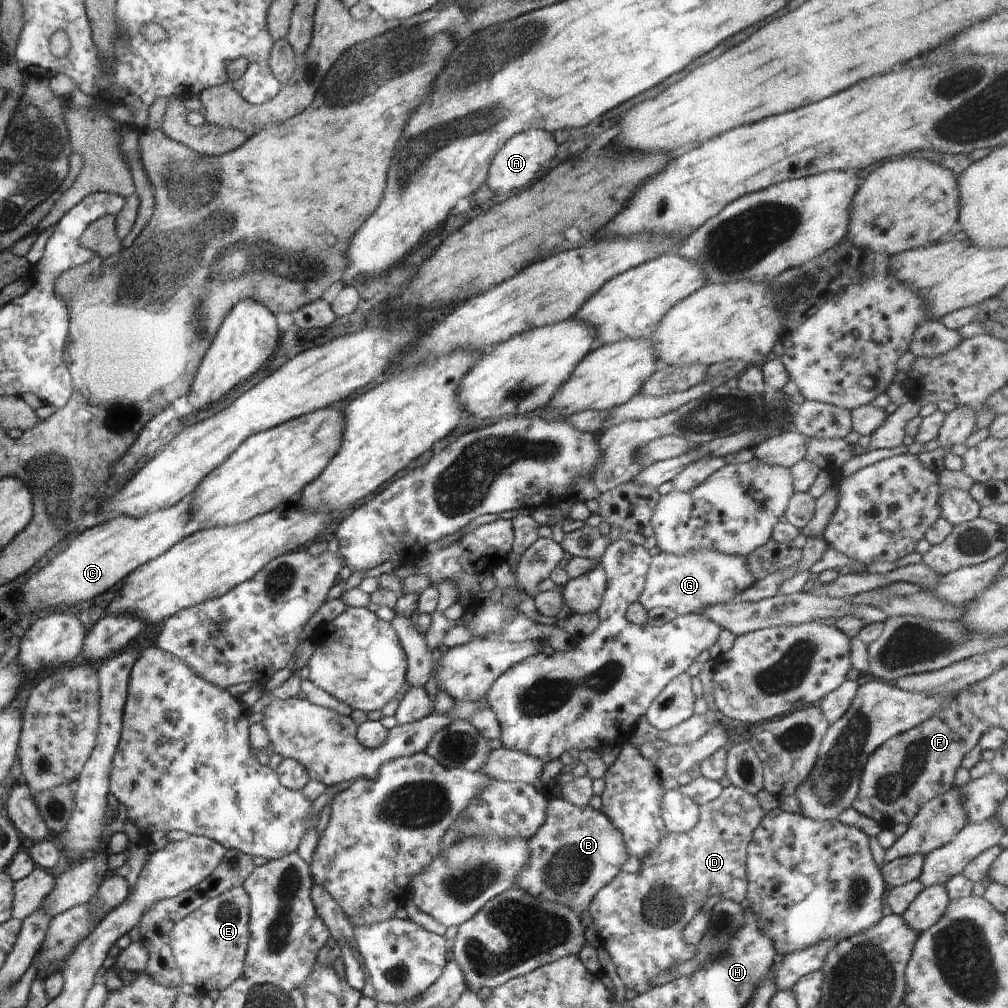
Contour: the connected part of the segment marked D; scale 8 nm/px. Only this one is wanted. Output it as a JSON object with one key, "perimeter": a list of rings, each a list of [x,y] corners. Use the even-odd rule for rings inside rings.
{"perimeter":[[[730,785],[712,802],[699,806],[698,824],[687,833],[667,832],[659,845],[641,860],[639,871],[620,871],[613,882],[601,888],[591,900],[589,912],[600,944],[615,964],[617,974],[627,989],[642,994],[653,989],[657,977],[677,965],[692,961],[696,948],[688,946],[681,935],[686,925],[698,914],[711,896],[722,896],[740,903],[747,895],[747,846],[764,812],[757,795]]]}

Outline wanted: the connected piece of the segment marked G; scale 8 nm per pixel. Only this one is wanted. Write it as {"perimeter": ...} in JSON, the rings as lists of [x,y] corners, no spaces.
{"perimeter":[[[700,549],[686,556],[665,552],[651,555],[650,568],[641,596],[637,600],[646,610],[666,607],[679,615],[697,612],[704,605],[723,603],[738,599],[739,593],[755,582],[746,557],[727,555],[713,550]]]}

